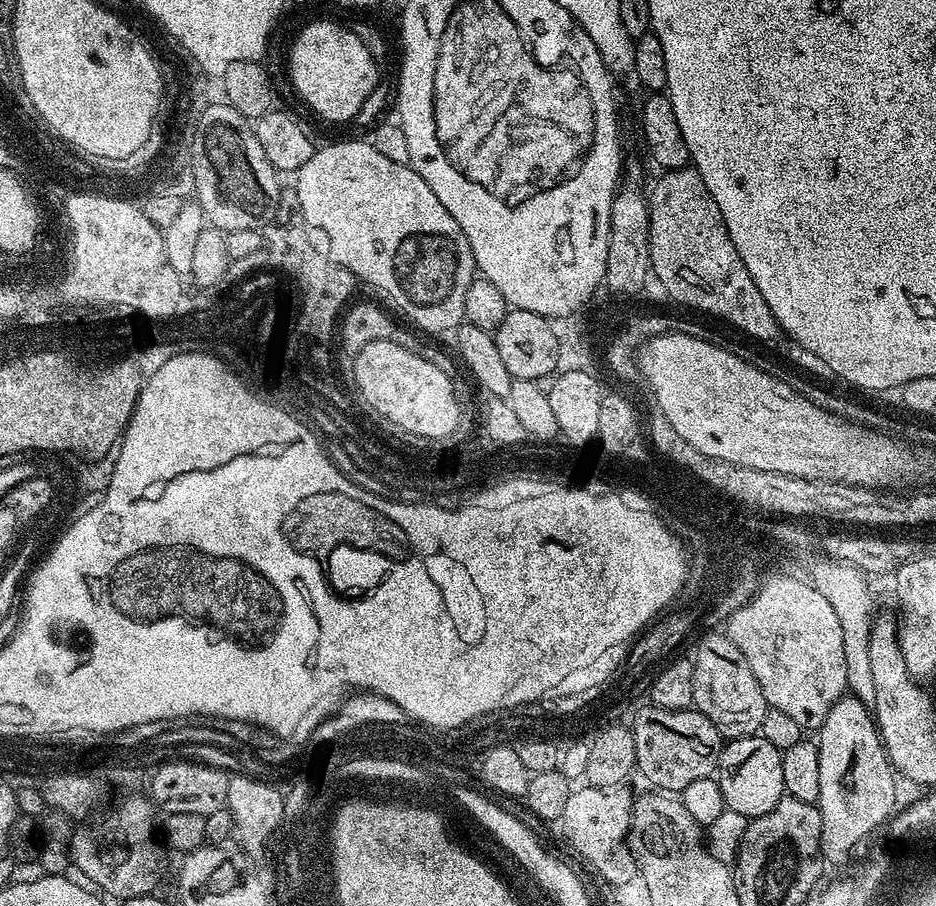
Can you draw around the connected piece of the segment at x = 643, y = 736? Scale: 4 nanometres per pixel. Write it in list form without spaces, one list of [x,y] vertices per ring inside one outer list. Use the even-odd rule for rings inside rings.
[[[645,703],[645,708],[640,708],[632,716],[630,727],[632,737],[634,738],[634,754],[636,755],[635,771],[641,772],[649,780],[653,789],[659,790],[664,794],[679,794],[684,791],[690,782],[698,778],[706,778],[713,775],[716,769],[720,767],[720,751],[723,750],[726,743],[725,737],[706,718],[701,712],[692,708],[683,708],[682,710],[666,710],[657,708],[655,704]]]

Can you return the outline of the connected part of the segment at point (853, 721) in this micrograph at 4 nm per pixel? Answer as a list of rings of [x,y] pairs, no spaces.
[[[845,694],[840,697],[838,702],[834,702],[834,706],[830,710],[830,714],[826,716],[826,722],[822,722],[822,726],[818,729],[818,743],[820,749],[818,750],[818,767],[821,768],[819,773],[819,795],[818,807],[820,810],[820,817],[822,818],[822,834],[820,835],[820,852],[833,856],[833,859],[840,863],[840,865],[847,865],[848,855],[879,826],[880,823],[887,821],[889,817],[897,811],[896,805],[896,780],[898,781],[897,773],[894,771],[892,763],[888,761],[888,755],[884,749],[884,743],[880,740],[880,729],[876,726],[873,713],[866,706],[862,706],[862,702],[856,696]]]

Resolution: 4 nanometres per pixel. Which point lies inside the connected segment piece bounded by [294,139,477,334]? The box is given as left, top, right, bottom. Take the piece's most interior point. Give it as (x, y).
(385, 225)

